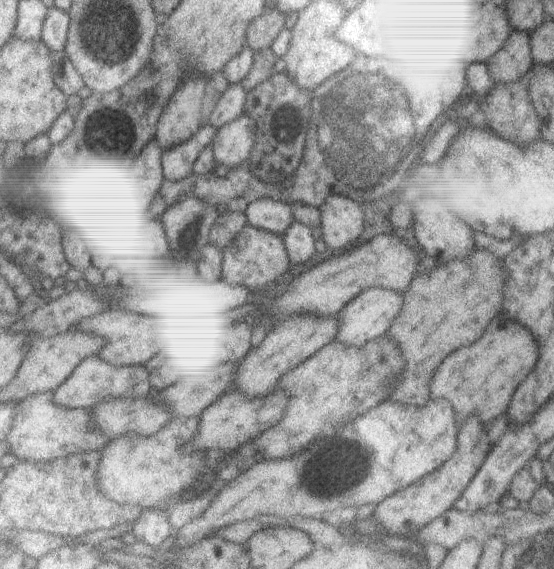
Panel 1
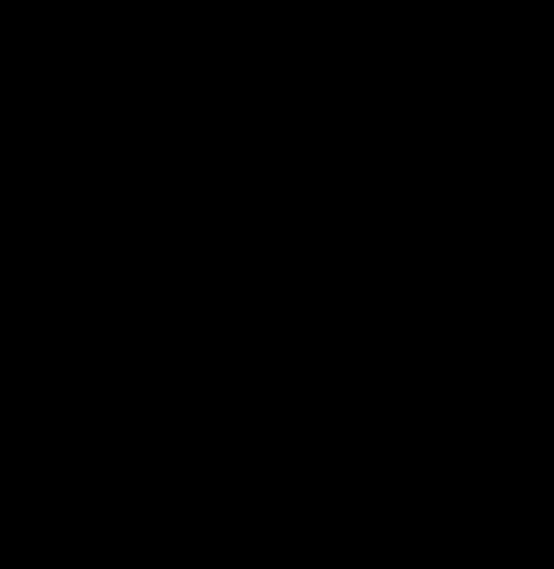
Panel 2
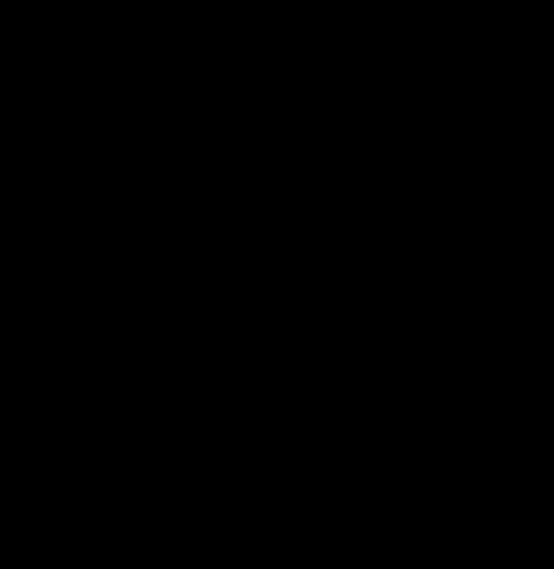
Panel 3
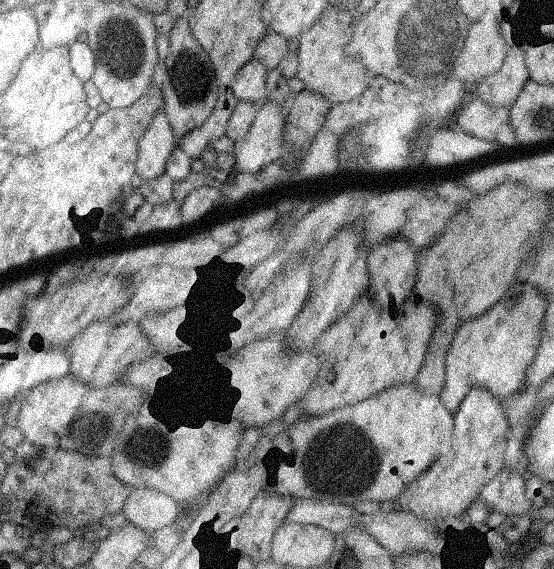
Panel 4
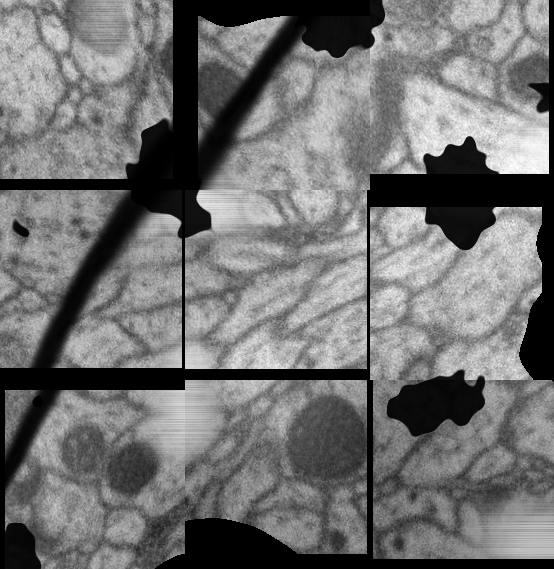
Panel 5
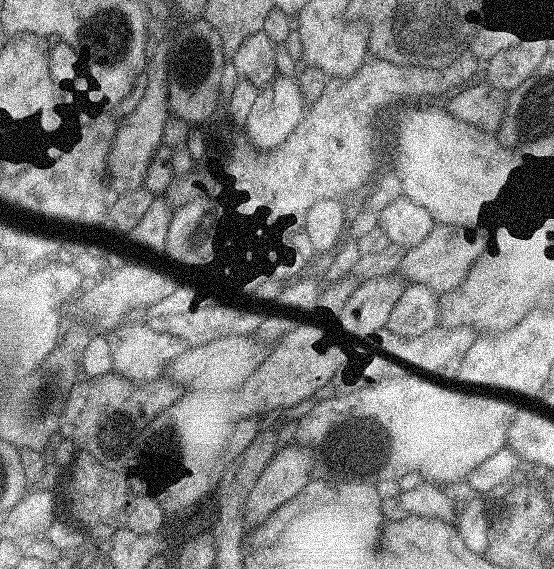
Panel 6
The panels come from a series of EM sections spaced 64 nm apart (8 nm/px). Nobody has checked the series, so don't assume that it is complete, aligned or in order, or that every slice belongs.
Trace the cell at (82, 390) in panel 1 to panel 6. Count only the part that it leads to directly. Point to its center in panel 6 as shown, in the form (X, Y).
(137, 352)

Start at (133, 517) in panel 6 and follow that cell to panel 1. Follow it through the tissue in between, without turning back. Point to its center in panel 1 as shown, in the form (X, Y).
(151, 527)

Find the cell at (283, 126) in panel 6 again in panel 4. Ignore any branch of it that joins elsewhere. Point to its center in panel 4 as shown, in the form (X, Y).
(260, 147)

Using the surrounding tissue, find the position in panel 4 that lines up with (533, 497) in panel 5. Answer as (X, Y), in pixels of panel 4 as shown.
(542, 536)

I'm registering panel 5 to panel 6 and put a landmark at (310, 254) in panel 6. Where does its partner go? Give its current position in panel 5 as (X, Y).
(293, 215)

